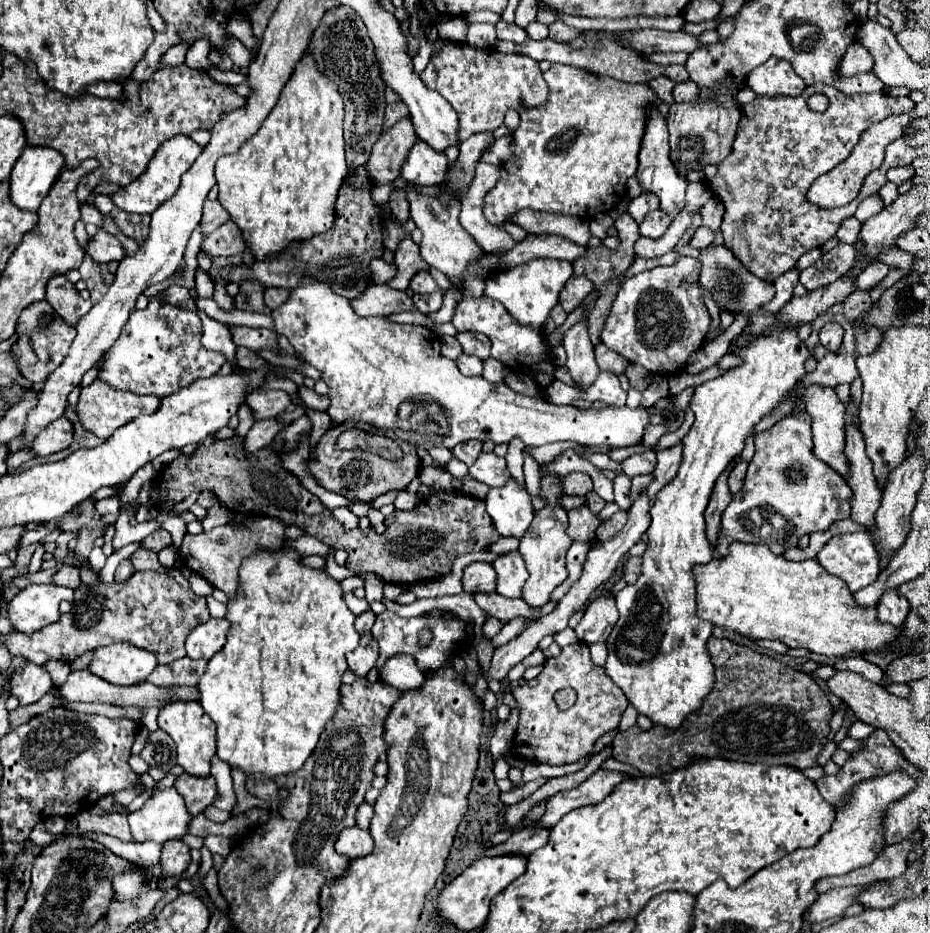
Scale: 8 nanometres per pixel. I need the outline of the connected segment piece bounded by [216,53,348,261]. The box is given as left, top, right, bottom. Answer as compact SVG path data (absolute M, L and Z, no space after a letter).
M308 53L298 63L290 81L286 83L276 109L266 117L258 133L248 139L236 153L224 155L216 163L218 181L218 201L228 211L230 221L238 225L246 241L246 249L256 261L268 259L292 247L320 235L334 227L336 219L336 197L342 179L348 175L348 165L344 159L344 137L342 137L344 103L336 85L308 63Z

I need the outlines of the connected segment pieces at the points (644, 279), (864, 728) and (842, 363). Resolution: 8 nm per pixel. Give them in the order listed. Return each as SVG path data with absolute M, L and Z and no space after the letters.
M682 257L670 267L654 267L626 279L606 319L606 327L600 335L602 343L654 375L682 371L686 359L702 347L710 325L702 291L696 285L698 273L698 259Z
M856 721L856 723L852 723L850 725L850 729L848 729L848 737L850 739L866 739L870 733L874 731L874 727L872 725L866 725L866 723L860 723L860 721Z
M828 353L818 361L818 367L814 373L806 373L804 383L806 385L824 385L824 387L836 387L840 383L852 383L858 377L856 369L856 355L850 353Z

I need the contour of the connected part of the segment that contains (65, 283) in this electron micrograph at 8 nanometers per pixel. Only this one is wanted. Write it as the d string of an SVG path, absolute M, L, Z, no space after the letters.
M56 275L50 279L46 287L46 301L68 325L76 325L80 317L92 309L92 303L80 297L78 289L66 279L66 275Z

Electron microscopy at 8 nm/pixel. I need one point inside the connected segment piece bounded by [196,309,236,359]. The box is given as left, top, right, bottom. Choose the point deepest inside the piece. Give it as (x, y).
(216, 336)

